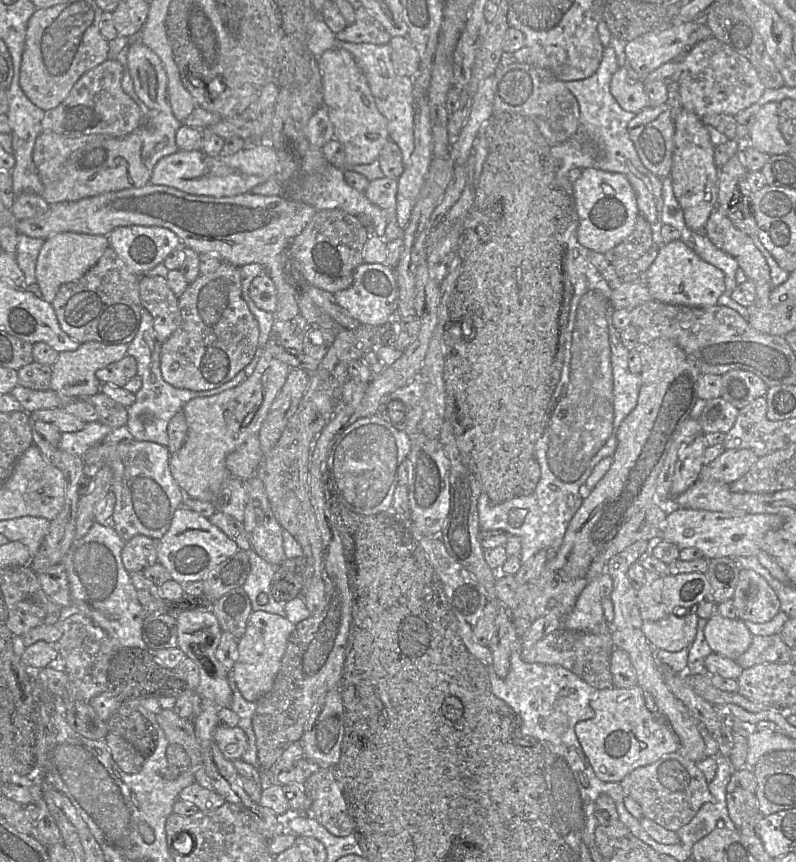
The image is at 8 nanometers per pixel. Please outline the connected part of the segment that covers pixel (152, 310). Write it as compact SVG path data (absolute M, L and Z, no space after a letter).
M161 276L139 277L139 293L144 309L153 318L157 339L162 344L181 324L178 298L169 288L167 279Z

